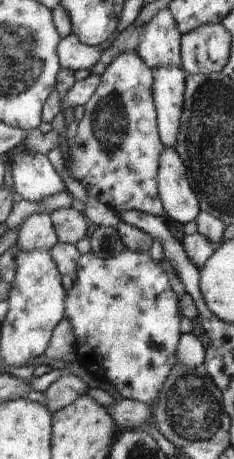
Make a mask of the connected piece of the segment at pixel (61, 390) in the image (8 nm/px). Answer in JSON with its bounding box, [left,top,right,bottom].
[44,374,89,413]

